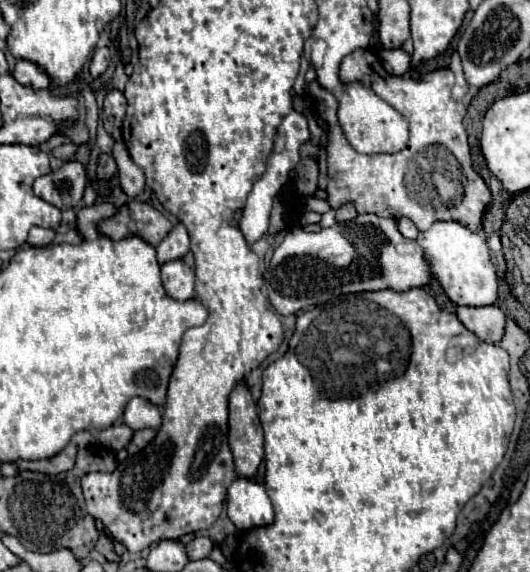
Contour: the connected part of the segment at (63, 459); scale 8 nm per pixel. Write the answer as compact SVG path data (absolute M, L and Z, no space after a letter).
M71 440L59 454L55 454L53 458L45 458L45 460L19 460L19 470L35 470L35 472L43 472L43 474L59 474L59 472L67 472L73 468L75 464L75 454L77 454L77 440Z

